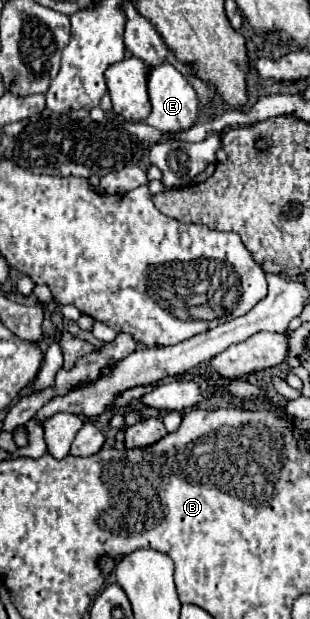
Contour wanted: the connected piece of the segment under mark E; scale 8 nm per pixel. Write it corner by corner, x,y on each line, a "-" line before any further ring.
162,62
158,66
150,66
148,70
148,96
152,104
152,112
146,118
146,124
160,132
182,132
188,130
198,118
198,96
190,82
170,64

